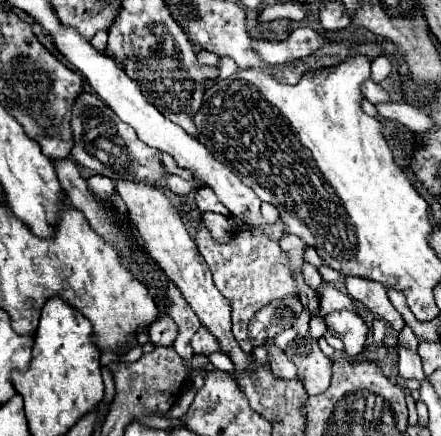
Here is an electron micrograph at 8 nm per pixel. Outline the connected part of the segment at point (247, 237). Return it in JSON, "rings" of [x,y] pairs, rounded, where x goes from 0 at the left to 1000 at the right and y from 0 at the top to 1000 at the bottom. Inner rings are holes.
{"rings":[[[444,509],[444,560],[454,583],[463,587],[467,606],[481,615],[485,651],[522,688],[526,706],[526,743],[531,743],[531,771],[549,803],[562,812],[571,807],[571,789],[562,784],[562,739],[567,729],[599,706],[612,688],[649,683],[653,674],[671,674],[671,642],[662,638],[662,615],[649,592],[649,583],[635,573],[630,555],[608,550],[590,523],[558,518],[549,532],[540,532],[517,560],[490,560],[476,541],[476,532],[458,518],[458,509]]]}

